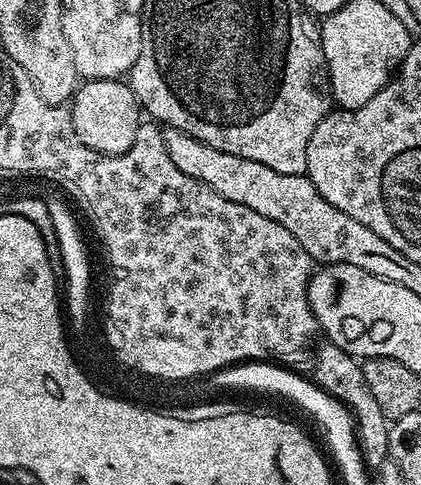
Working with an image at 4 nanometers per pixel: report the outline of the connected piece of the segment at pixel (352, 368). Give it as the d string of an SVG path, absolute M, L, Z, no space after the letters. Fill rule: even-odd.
M329 341L323 344L321 348L320 346L317 348L312 361L312 368L314 367L312 379L319 387L348 406L355 420L356 436L366 466L370 469L378 469L386 457L389 422L370 392L361 362Z

